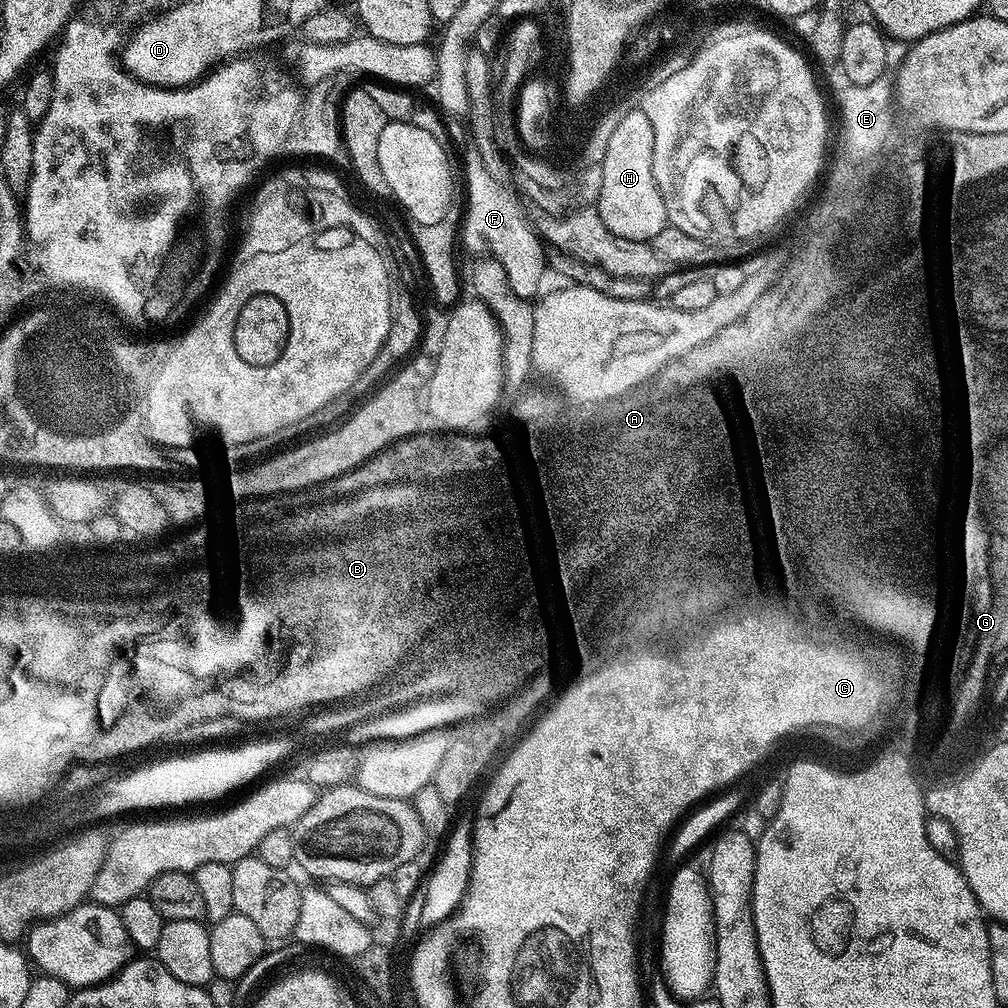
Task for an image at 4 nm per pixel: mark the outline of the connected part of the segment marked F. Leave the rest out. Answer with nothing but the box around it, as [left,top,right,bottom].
[460,148,546,300]

